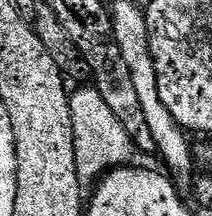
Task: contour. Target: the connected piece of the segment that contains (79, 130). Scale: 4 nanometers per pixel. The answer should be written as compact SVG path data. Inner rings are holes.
M83 85L78 91L75 89L70 95L70 107L76 148L76 176L83 191L90 192L109 171L129 167L136 155L136 147L124 124L116 120L116 112L104 104L104 96L93 85Z

